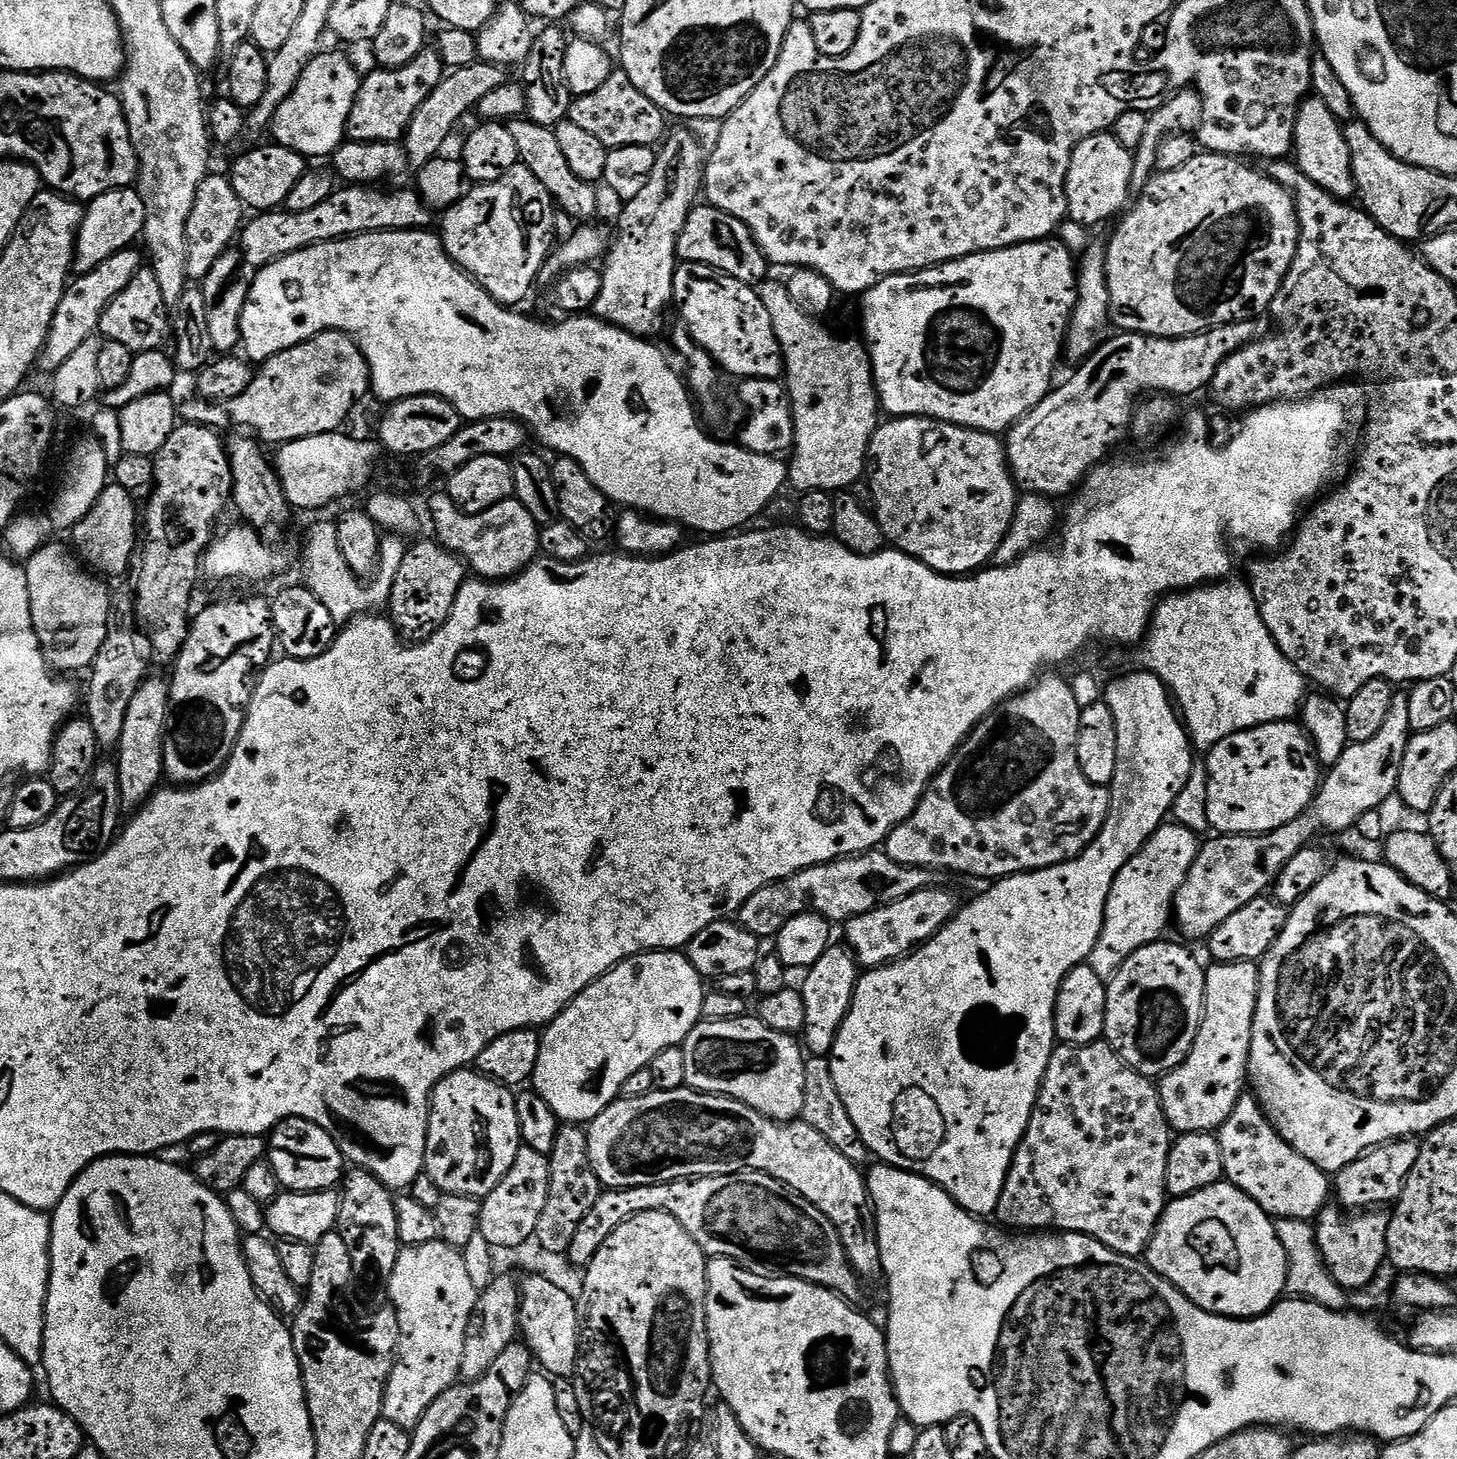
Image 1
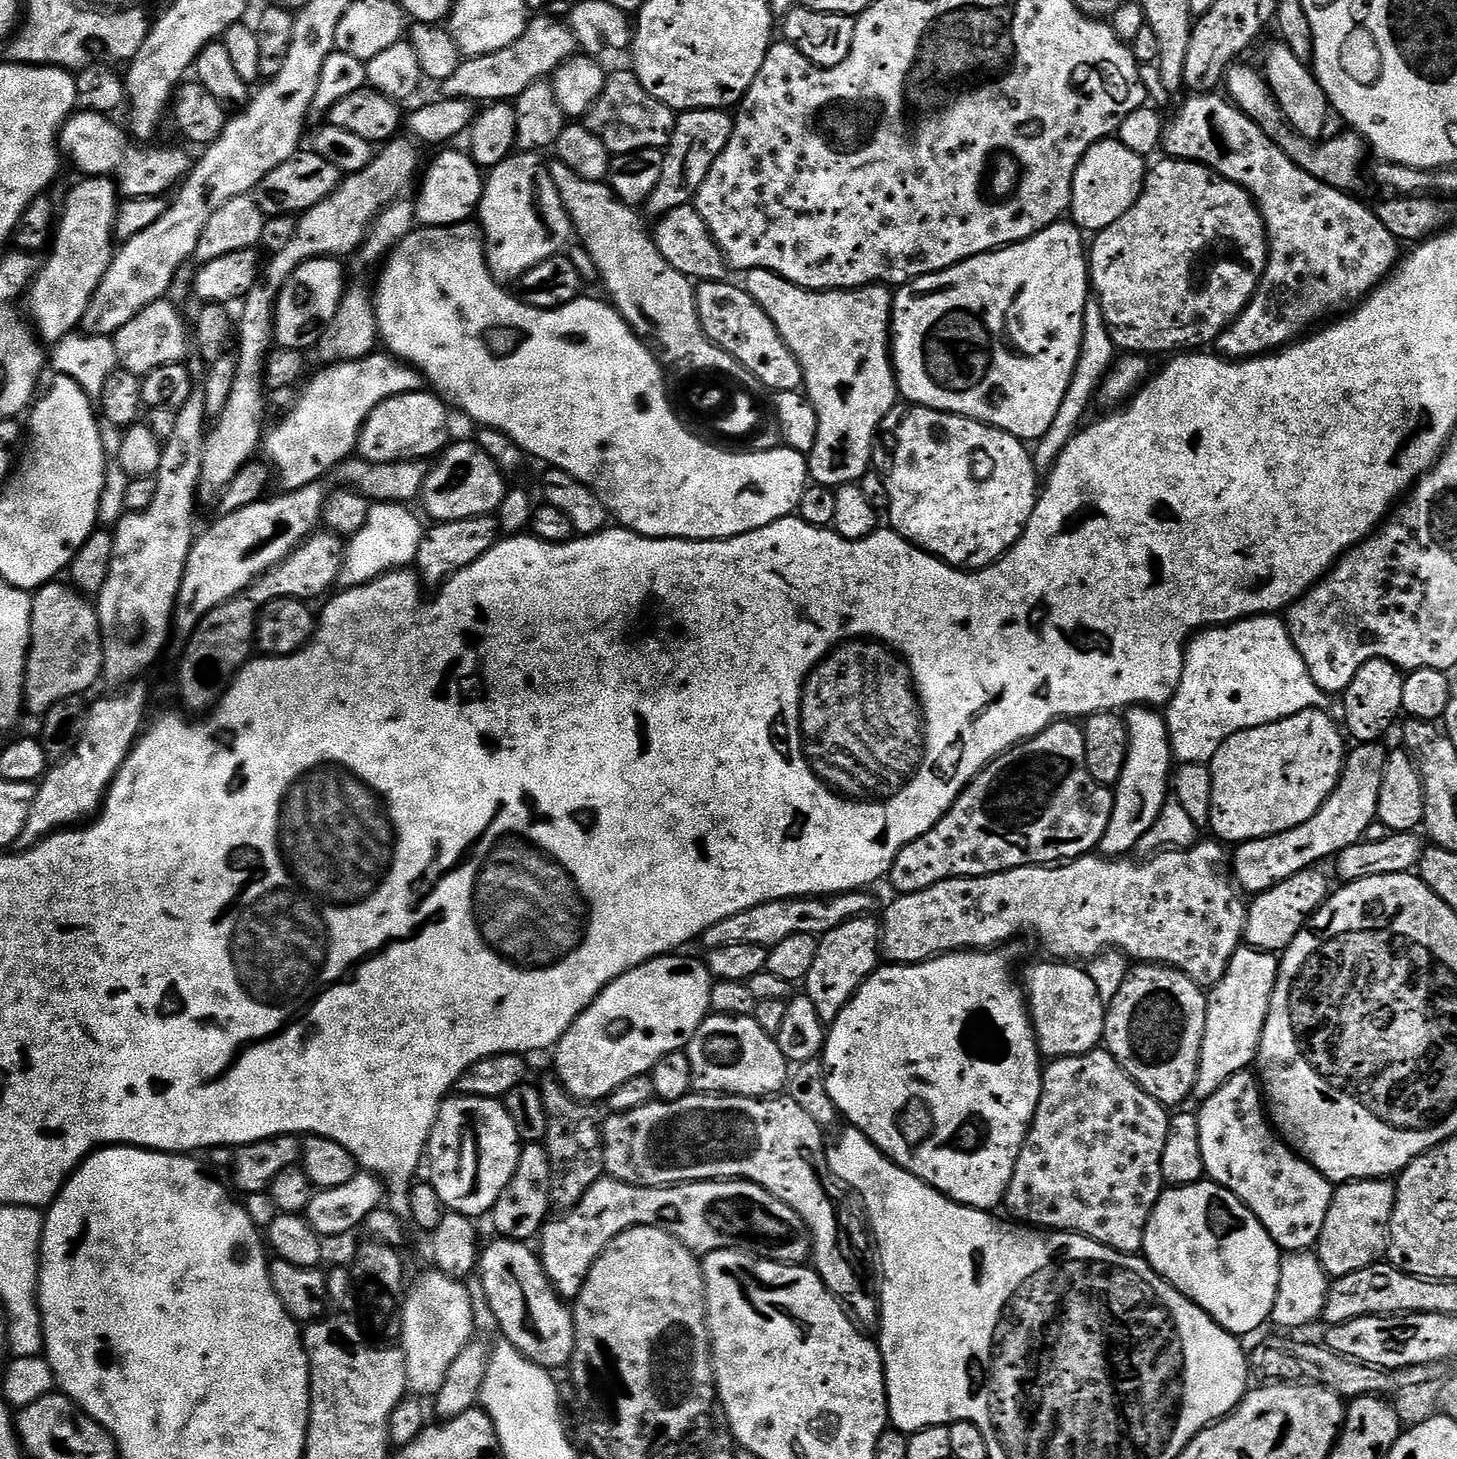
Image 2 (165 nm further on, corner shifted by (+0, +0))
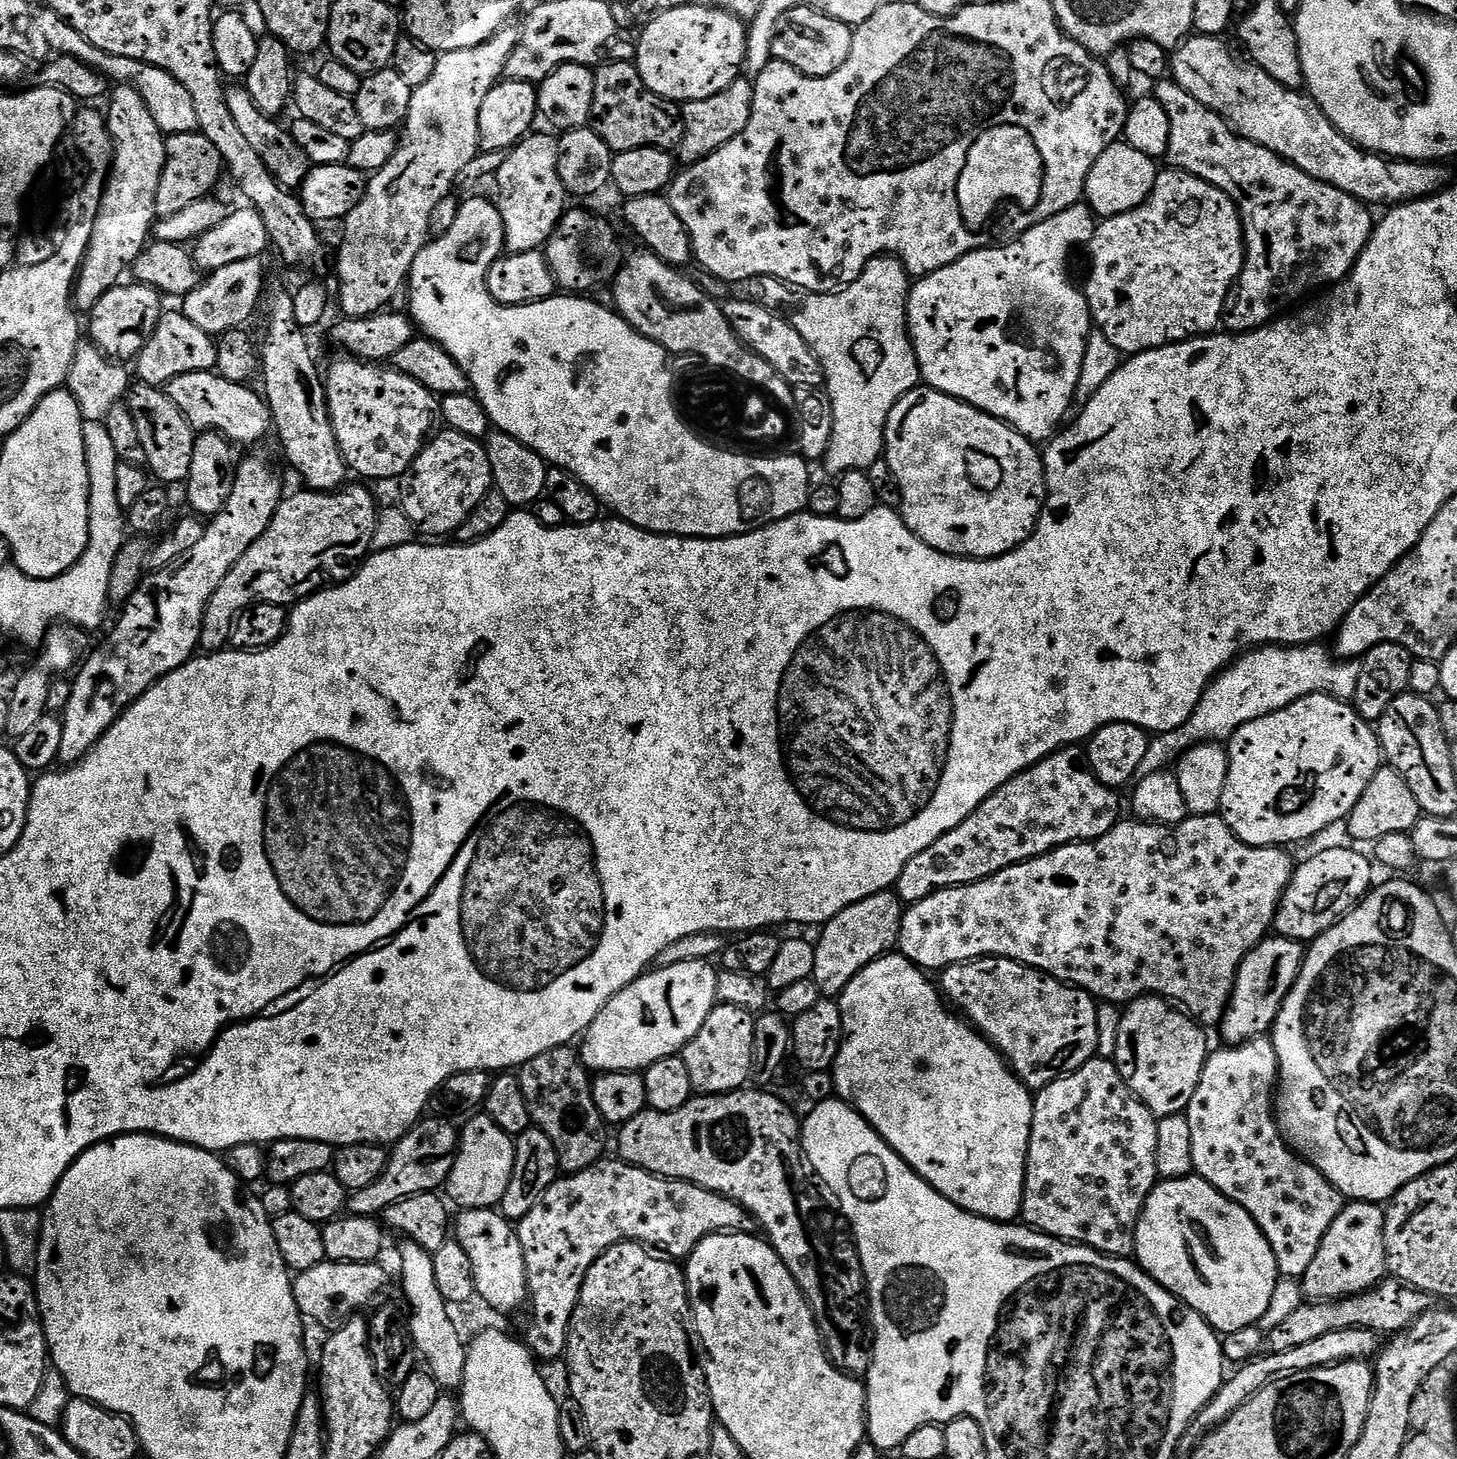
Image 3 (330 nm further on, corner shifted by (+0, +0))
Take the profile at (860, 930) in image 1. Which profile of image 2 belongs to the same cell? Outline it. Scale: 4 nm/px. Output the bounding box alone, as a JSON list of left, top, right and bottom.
[880,838,1248,990]

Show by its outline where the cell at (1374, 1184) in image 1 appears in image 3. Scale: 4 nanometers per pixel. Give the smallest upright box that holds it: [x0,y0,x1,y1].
[1302,1200,1388,1302]

